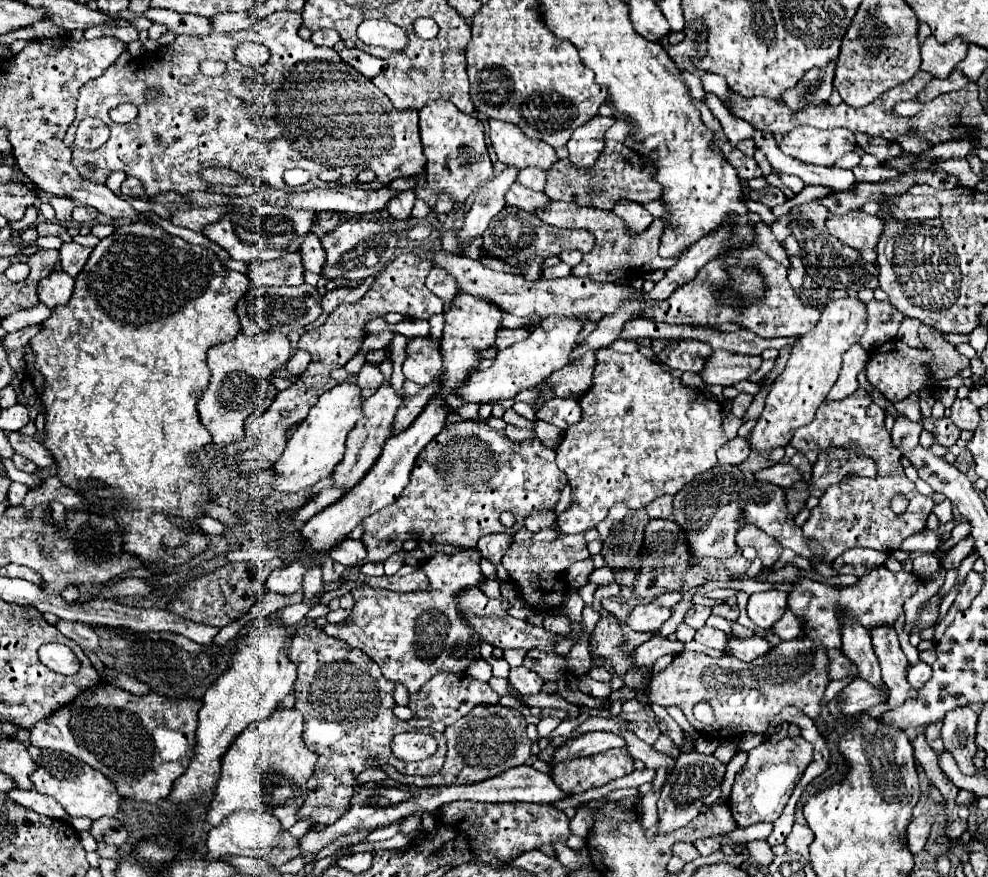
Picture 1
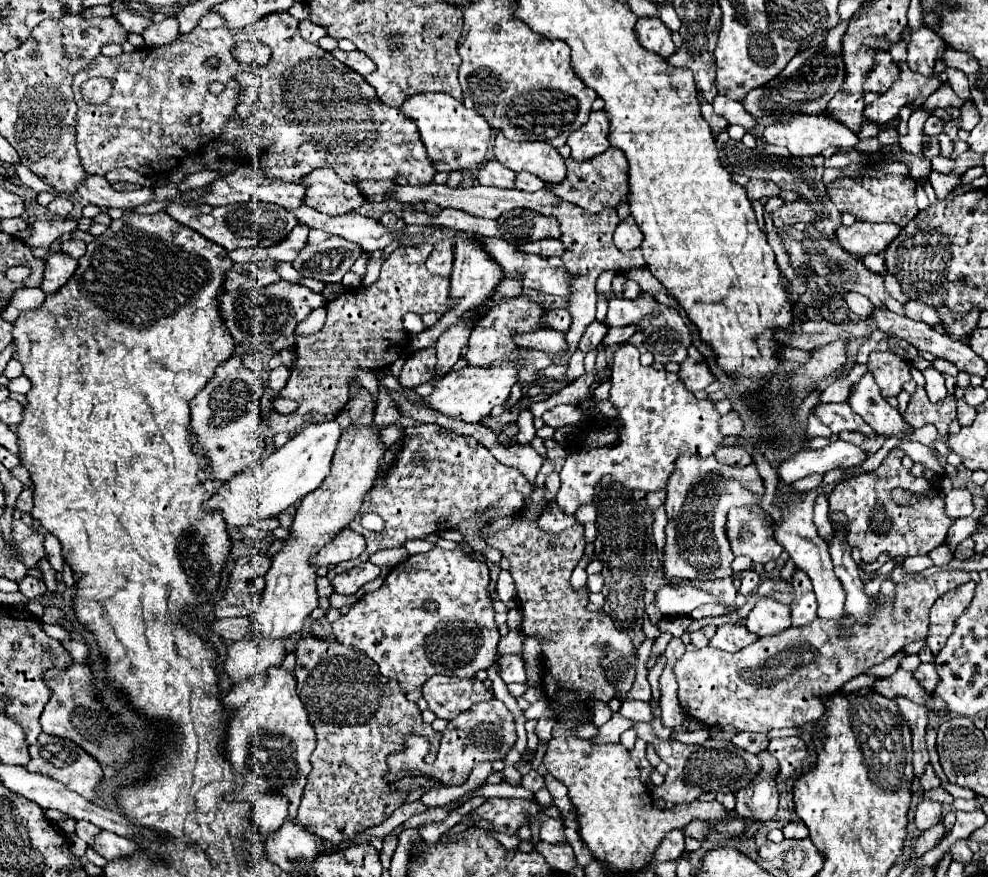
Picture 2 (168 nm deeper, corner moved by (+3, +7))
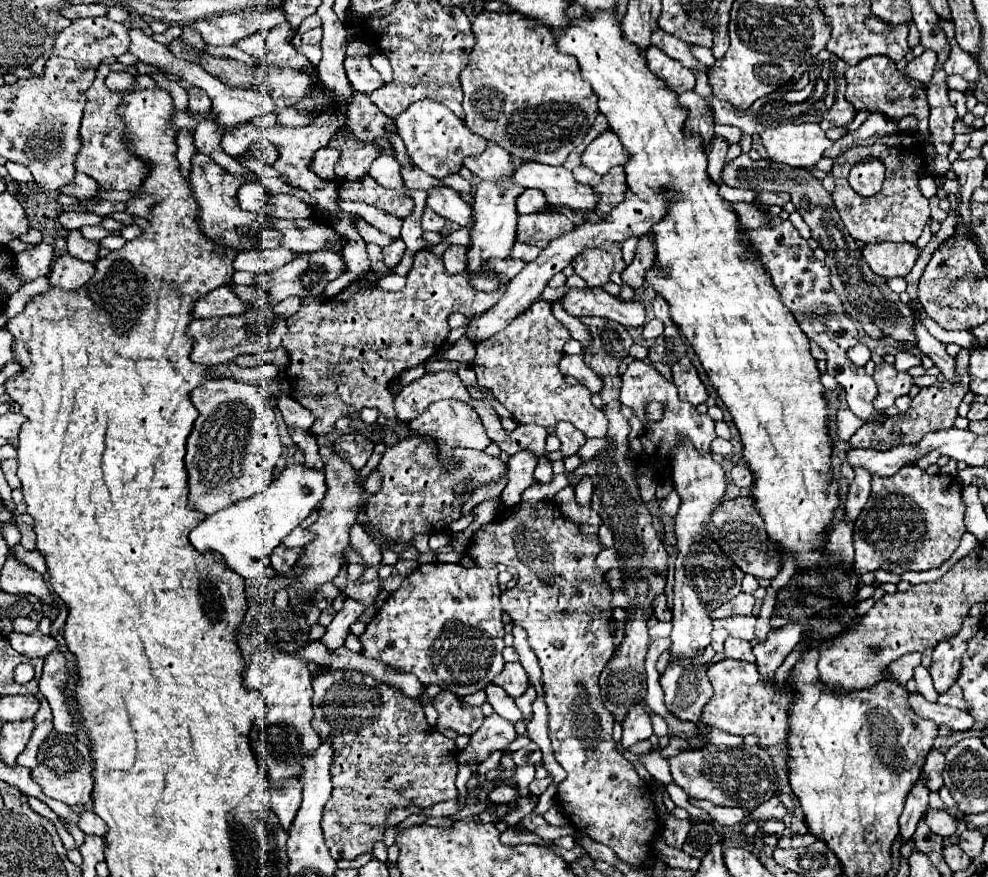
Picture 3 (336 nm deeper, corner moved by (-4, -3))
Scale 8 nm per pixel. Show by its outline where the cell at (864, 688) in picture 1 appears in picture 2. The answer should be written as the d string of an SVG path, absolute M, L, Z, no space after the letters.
M897 669L891 677L883 677L883 679L877 679L873 683L873 691L879 691L879 695L883 697L895 697L895 695L903 695L915 703L921 703L925 705L929 711L935 711L935 713L947 713L945 709L945 703L941 699L935 699L931 701L929 699L929 693L917 683L917 679L905 671L905 669Z

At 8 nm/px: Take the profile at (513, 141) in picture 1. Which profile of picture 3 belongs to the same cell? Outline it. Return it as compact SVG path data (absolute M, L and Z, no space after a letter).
M522 163L516 167L514 179L522 185L522 187L530 187L530 189L540 189L546 195L548 205L562 205L568 207L572 211L594 211L598 205L598 195L584 183L576 181L574 175L564 169L564 167L550 167L550 165L542 165L542 163Z

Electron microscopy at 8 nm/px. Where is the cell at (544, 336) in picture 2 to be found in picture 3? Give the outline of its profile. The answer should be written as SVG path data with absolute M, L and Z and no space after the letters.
M564 355L560 361L560 371L564 375L576 377L590 393L602 391L602 379L596 377L596 373L584 363L584 355Z

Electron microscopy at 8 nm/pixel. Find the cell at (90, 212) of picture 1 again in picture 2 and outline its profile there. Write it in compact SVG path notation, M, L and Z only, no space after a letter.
M47 219L33 223L33 235L25 239L27 247L49 247L59 235L71 233L77 229L77 219Z

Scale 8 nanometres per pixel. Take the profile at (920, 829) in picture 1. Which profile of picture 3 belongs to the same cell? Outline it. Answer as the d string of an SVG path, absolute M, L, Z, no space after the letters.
M928 809L926 823L932 829L932 833L942 835L942 837L954 835L956 833L956 827L958 827L956 817L952 817L946 809Z

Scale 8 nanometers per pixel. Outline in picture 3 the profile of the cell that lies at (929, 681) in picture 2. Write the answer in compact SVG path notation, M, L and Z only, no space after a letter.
M954 685L954 689L950 689L948 693L942 693L942 695L938 697L938 701L944 703L944 705L948 705L948 707L958 707L958 709L962 709L962 711L968 711L968 709L970 709L970 705L964 701L962 691L960 691L958 685Z

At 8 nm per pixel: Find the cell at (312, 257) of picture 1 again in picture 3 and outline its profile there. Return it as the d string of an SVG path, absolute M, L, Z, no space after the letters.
M284 247L238 251L238 257L234 259L234 269L236 271L252 271L258 275L258 273L282 267L282 265L290 263L292 259L294 259L294 253Z

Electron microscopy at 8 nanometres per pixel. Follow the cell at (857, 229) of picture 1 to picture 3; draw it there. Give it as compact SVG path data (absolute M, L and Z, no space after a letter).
M880 243L880 245L866 245L862 249L864 261L876 275L886 279L890 277L906 277L920 251L914 243Z

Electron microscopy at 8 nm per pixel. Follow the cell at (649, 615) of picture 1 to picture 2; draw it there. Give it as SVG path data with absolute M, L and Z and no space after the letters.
M663 585L655 593L655 607L661 615L689 615L701 603L713 601L709 593L695 587L667 587Z

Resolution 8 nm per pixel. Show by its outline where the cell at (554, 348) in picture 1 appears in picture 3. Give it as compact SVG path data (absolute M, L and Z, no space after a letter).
M436 401L434 405L430 405L420 417L416 417L414 421L408 423L408 433L410 435L424 435L436 441L438 445L438 459L442 463L442 469L456 469L458 463L452 459L452 451L456 447L470 447L470 449L478 449L484 451L490 445L490 439L486 437L486 431L482 429L482 421L476 415L476 411L468 405L468 403L460 403L460 401Z

